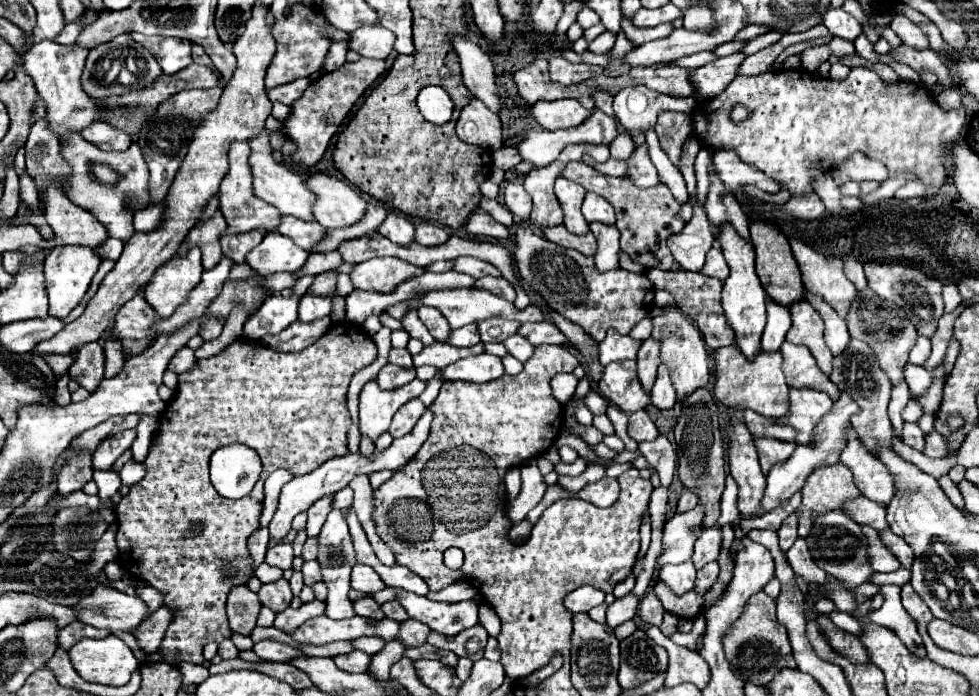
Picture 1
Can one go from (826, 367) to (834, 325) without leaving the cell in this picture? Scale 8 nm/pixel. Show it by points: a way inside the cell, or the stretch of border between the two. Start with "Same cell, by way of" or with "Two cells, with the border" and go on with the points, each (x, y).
Two cells, with the border (806, 300), (811, 303), (823, 318), (824, 340), (834, 356)

